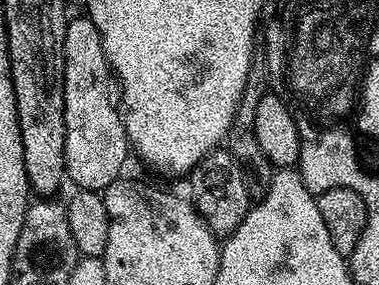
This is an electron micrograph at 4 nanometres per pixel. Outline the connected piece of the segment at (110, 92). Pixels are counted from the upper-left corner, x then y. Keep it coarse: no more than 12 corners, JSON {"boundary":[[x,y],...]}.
{"boundary":[[99,28],[63,40],[65,172],[105,189],[131,158]]}

